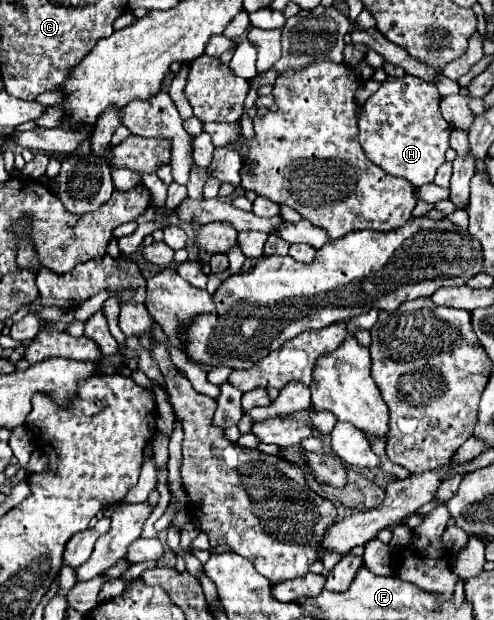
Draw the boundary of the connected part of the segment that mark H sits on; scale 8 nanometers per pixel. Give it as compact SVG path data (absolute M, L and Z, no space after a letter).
M404 75L402 79L388 77L380 89L362 105L358 115L360 145L366 157L394 177L410 181L414 187L432 183L436 169L444 163L444 153L450 147L450 125L440 115L440 93L434 85Z

